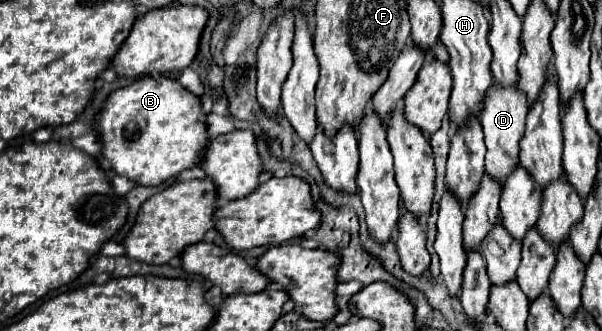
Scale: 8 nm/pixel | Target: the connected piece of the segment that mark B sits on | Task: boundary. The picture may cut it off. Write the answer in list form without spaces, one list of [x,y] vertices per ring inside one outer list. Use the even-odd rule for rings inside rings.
[[[167,75],[143,77],[129,87],[117,89],[105,101],[105,107],[97,115],[95,125],[99,127],[99,135],[103,141],[103,159],[111,165],[111,171],[123,177],[129,177],[137,185],[161,185],[181,171],[199,167],[203,161],[203,147],[211,141],[207,131],[207,113],[203,113],[201,97],[187,91],[177,79]]]

